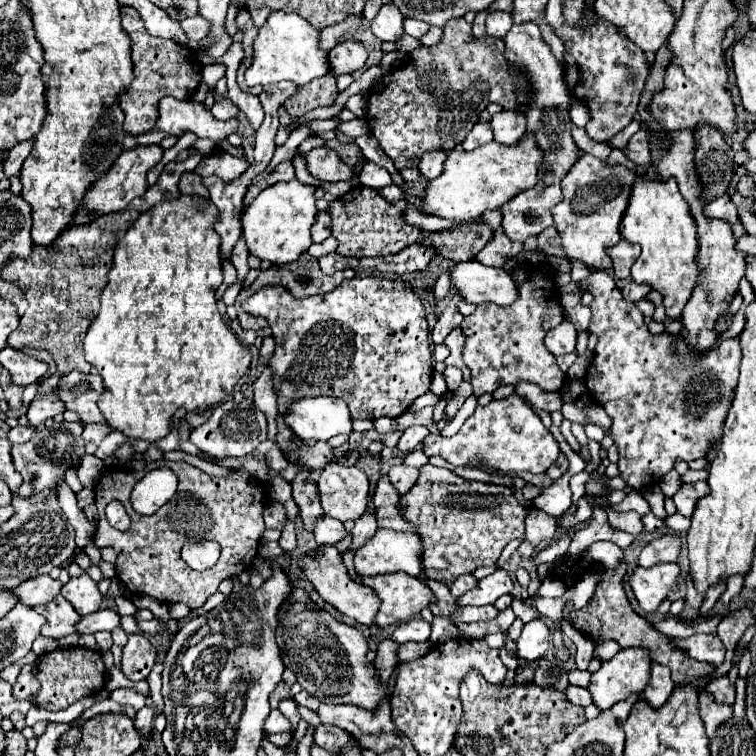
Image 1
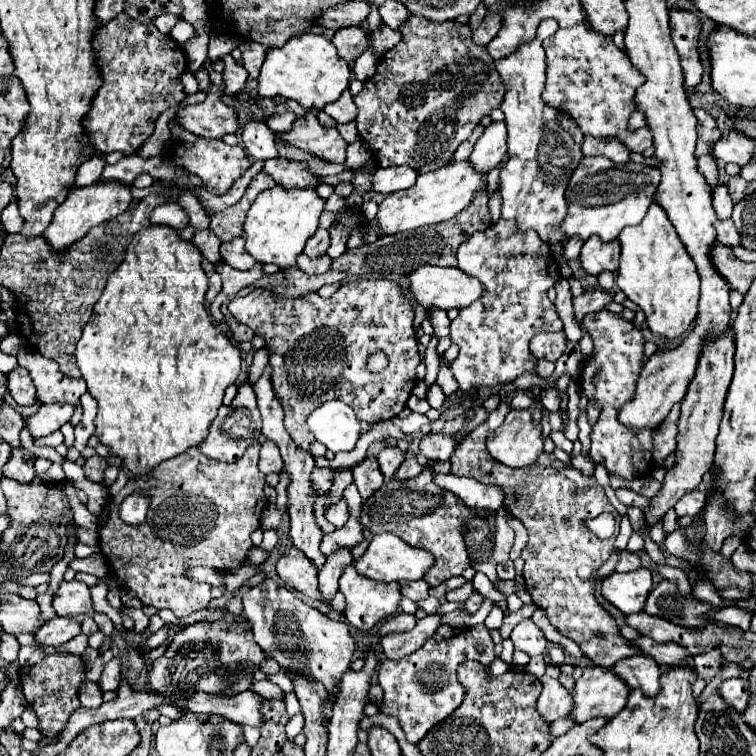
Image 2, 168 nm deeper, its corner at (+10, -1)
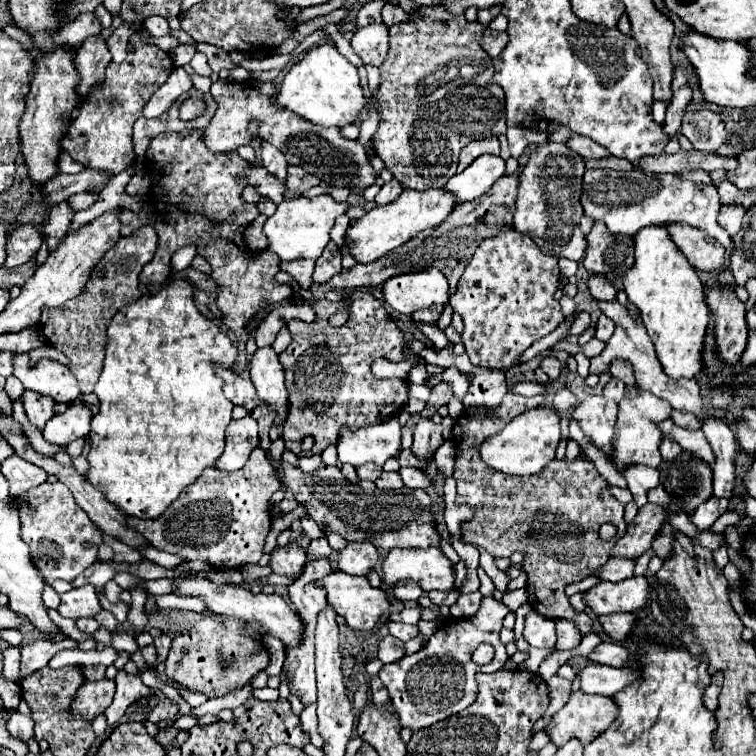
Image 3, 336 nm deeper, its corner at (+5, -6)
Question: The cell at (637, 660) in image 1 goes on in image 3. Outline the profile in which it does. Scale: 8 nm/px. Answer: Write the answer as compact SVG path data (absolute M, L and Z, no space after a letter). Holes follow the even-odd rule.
M575 691L571 693L565 707L551 717L545 733L557 747L565 745L573 737L587 745L601 731L605 731L605 727L611 725L617 713L619 709L611 697L585 695L583 691Z

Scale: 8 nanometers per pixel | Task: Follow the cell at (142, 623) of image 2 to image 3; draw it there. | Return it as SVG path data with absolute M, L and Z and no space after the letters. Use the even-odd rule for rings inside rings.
M159 635L153 645L157 649L157 663L165 661L167 659L167 653L169 653L169 647L171 647L171 639L167 635Z

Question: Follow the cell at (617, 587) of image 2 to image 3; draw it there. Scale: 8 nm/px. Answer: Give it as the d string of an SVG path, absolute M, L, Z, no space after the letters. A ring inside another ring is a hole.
M629 577L621 583L601 581L583 593L583 601L595 615L631 613L647 603L649 583L645 577Z

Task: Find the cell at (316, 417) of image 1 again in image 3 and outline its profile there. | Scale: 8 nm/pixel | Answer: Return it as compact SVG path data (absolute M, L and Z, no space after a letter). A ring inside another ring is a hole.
M397 417L385 419L385 423L361 427L355 433L351 433L349 429L341 429L341 437L337 443L339 461L351 463L355 467L367 461L383 467L385 461L397 457L399 451L401 451L401 429Z

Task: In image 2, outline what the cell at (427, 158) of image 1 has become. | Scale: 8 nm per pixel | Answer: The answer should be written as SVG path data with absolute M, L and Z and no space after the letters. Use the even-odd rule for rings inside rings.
M394 166L394 168L376 168L372 188L382 194L392 194L404 188L410 188L418 178L418 172L410 166Z

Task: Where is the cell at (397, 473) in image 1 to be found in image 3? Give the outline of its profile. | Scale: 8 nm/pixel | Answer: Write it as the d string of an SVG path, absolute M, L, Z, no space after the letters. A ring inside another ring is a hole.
M419 419L413 427L413 453L421 459L433 455L437 447L443 443L441 427L435 425L431 419Z

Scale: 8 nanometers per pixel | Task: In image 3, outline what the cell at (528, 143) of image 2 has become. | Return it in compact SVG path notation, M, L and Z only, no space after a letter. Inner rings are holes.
M549 143L537 149L531 155L529 163L521 167L521 183L513 225L517 231L533 235L537 247L541 247L541 251L545 251L547 255L567 257L573 261L581 261L581 257L585 255L587 241L579 229L579 219L583 215L583 207L579 203L583 173L583 157L571 151L565 143Z

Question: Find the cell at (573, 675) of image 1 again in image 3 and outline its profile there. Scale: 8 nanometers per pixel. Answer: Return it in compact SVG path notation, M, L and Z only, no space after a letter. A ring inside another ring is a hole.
M551 651L551 655L547 655L547 657L543 659L543 663L541 663L541 667L539 667L539 675L541 675L545 681L549 681L549 679L557 673L557 669L571 659L569 653L571 653L571 651Z

